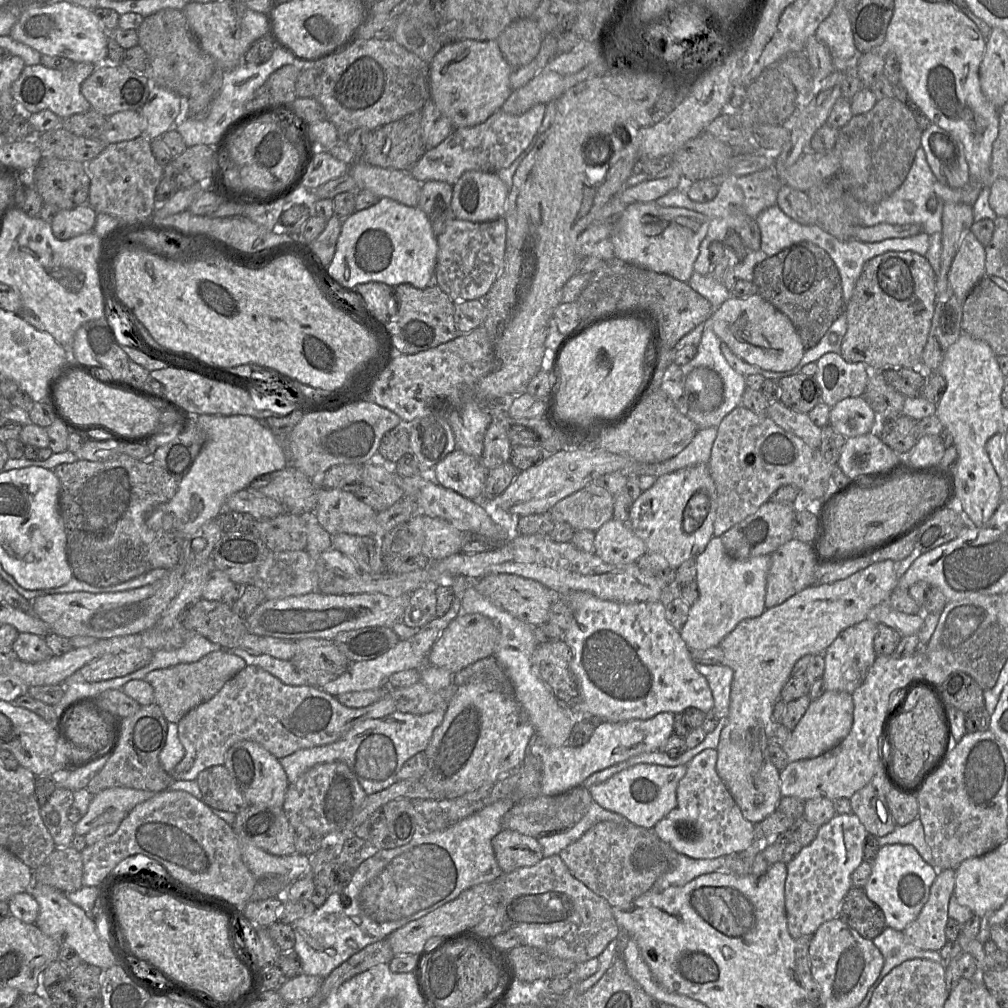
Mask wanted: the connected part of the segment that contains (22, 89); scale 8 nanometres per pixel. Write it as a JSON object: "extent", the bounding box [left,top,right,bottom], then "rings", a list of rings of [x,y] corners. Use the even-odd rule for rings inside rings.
{"extent":[12,62,100,120],"rings":[[[79,62],[65,70],[47,68],[42,64],[25,65],[19,78],[12,84],[12,96],[19,110],[28,115],[50,110],[62,120],[74,114],[86,112],[91,106],[81,93],[81,85],[97,65],[100,64]]]}

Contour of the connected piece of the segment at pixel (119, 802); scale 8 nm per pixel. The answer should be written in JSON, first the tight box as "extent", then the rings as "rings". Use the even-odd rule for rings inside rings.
{"extent":[74,787,158,836],"rings":[[[125,787],[107,788],[96,795],[81,819],[74,824],[76,835],[85,836],[90,830],[110,822],[120,823],[138,804],[158,792]]]}

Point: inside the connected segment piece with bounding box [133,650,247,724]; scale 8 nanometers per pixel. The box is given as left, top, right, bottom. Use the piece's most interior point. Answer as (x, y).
(178, 689)

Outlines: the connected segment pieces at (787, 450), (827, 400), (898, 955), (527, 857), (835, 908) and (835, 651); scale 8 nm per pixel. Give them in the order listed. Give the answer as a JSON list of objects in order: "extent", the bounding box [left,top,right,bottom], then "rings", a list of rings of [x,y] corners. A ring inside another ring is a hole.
[{"extent":[708,405,837,537],"rings":[[[742,405],[717,427],[708,467],[717,494],[713,524],[717,537],[754,514],[781,486],[793,486],[798,491],[799,505],[814,508],[837,488],[832,480],[832,465],[818,448],[811,448],[766,415],[757,415]]]},{"extent":[814,352,871,407],"rings":[[[829,352],[816,361],[814,375],[820,390],[821,402],[833,407],[847,397],[863,396],[871,370],[864,363],[847,362],[840,354]]]},{"extent":[872,926,946,987],"rings":[[[887,926],[883,932],[872,941],[884,958],[881,973],[872,987],[877,987],[881,980],[894,967],[909,959],[930,959],[940,963],[945,969],[946,961],[938,951],[917,948],[906,940],[903,931],[898,931]]]},{"extent":[492,829,543,873],"rings":[[[502,829],[493,837],[492,847],[504,873],[533,866],[543,858],[538,839],[513,830]]]},{"extent":[785,814,868,940],"rings":[[[836,814],[818,828],[816,838],[786,864],[785,910],[787,928],[796,940],[813,935],[825,922],[838,918],[845,895],[852,887],[852,873],[862,863],[868,832],[854,814]]]},{"extent":[822,618,877,694],"rings":[[[869,618],[854,624],[836,637],[822,654],[825,661],[822,676],[827,691],[847,692],[852,694],[865,680],[866,675],[876,659],[873,639],[877,624]]]}]

